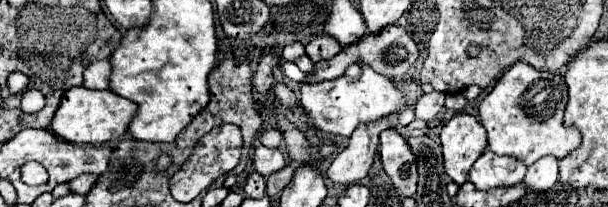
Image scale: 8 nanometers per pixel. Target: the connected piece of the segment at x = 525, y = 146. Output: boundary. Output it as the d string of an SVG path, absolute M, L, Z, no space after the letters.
M516 62L484 98L482 126L488 134L488 148L502 156L522 158L526 166L546 154L564 158L570 150L580 146L580 132L574 126L564 126L566 98L568 90L560 74L536 70L526 62Z

